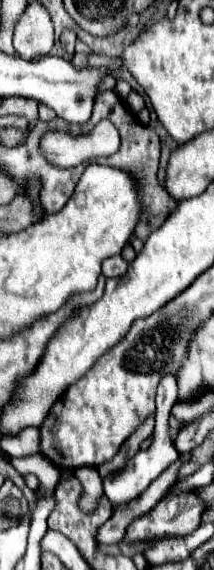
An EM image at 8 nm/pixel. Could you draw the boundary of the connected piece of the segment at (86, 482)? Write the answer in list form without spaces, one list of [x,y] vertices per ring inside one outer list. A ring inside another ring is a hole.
[[[81,466],[75,470],[75,476],[79,478],[83,490],[79,498],[79,508],[83,514],[93,514],[99,508],[99,500],[105,496],[103,492],[103,480],[93,466]]]

